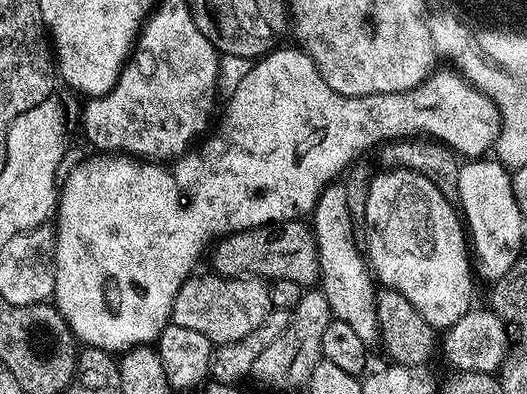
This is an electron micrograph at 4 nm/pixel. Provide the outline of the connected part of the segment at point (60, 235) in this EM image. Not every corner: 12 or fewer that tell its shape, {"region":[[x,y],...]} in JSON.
{"region":[[303,49],[235,82],[199,147],[62,181],[54,304],[155,342],[204,244],[307,218],[375,145],[480,159],[455,68],[347,97]]}

